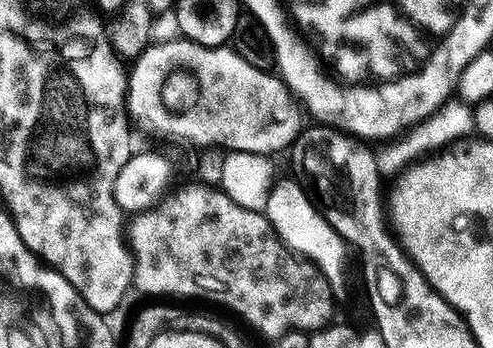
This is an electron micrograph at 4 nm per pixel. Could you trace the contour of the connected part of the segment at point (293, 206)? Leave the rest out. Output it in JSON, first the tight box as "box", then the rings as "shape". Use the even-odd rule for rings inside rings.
{"box":[264,181,344,270],"shape":[[[275,181],[264,213],[275,232],[282,237],[282,242],[296,254],[309,258],[322,270],[344,270],[342,238],[328,224],[328,220],[312,201],[311,195],[304,189],[301,181]]]}

